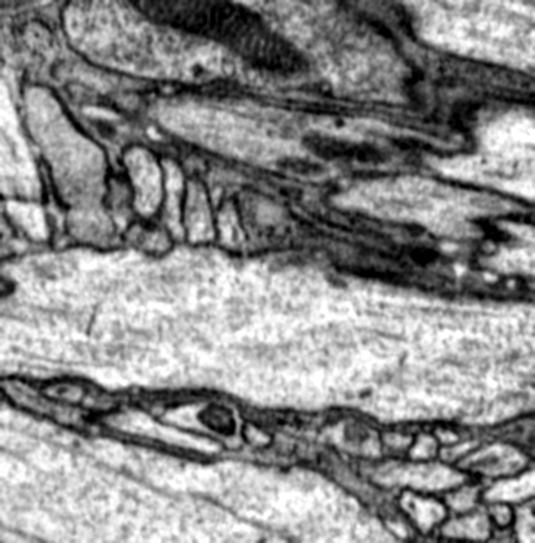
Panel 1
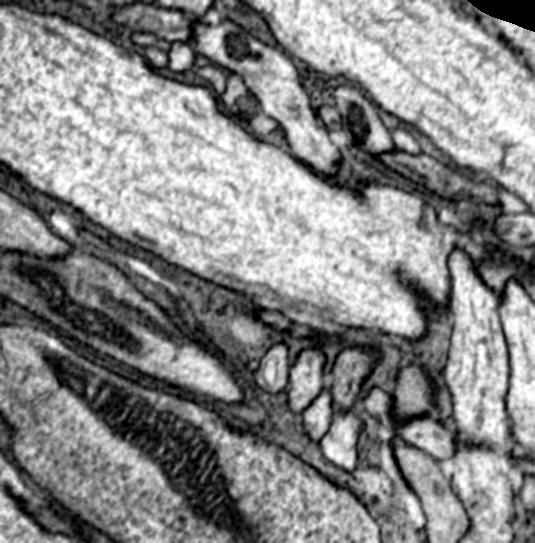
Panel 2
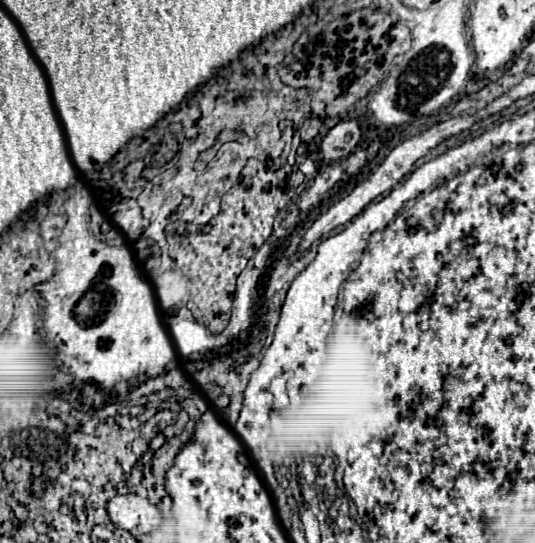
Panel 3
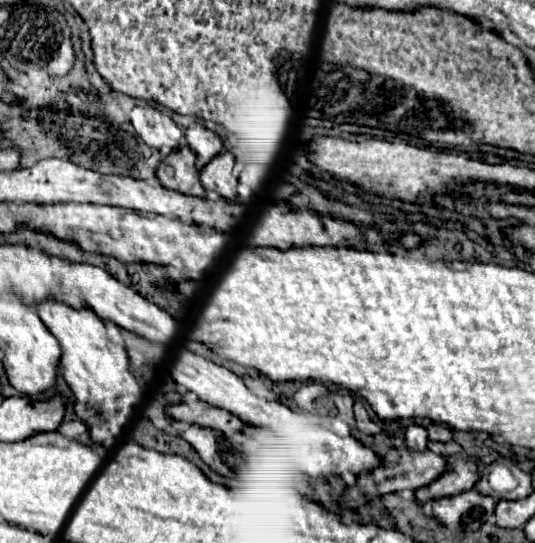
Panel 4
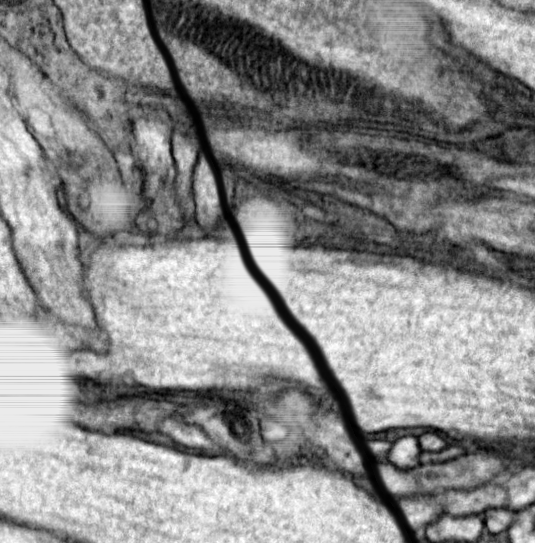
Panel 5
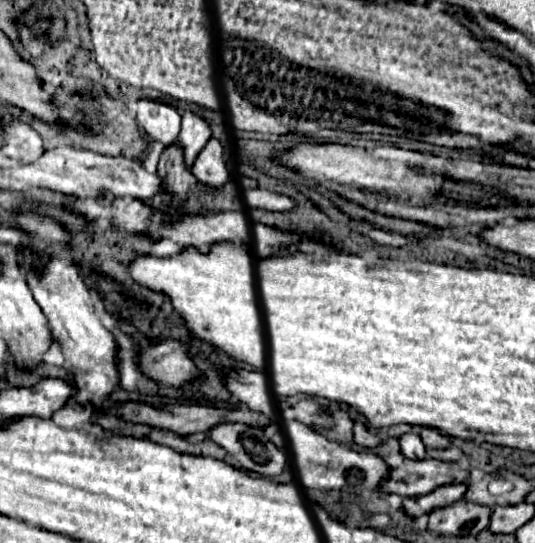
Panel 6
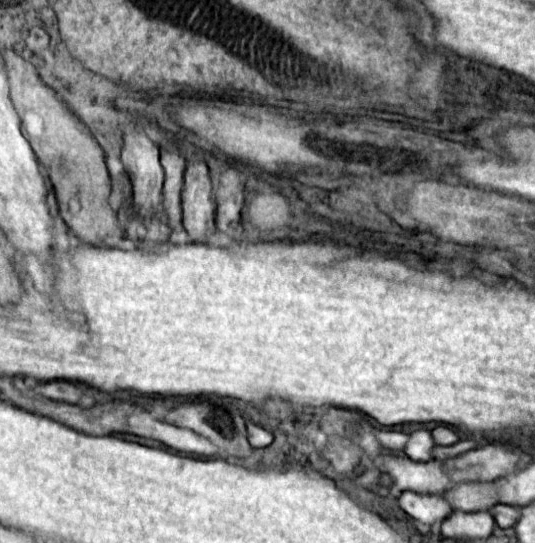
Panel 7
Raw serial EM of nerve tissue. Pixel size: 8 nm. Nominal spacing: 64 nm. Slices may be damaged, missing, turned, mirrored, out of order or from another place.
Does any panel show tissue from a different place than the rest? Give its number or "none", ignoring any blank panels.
3

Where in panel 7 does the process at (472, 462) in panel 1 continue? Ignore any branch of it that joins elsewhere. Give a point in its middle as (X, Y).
(489, 464)

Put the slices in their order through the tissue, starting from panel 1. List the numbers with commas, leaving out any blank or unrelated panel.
1, 7, 5, 2, 6, 4

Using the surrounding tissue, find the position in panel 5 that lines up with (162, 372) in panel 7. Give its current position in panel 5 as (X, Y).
(172, 367)

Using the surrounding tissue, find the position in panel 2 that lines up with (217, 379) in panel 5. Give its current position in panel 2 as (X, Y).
(364, 185)

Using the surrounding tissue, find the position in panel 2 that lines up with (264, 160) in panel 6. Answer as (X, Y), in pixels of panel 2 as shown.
(217, 376)

